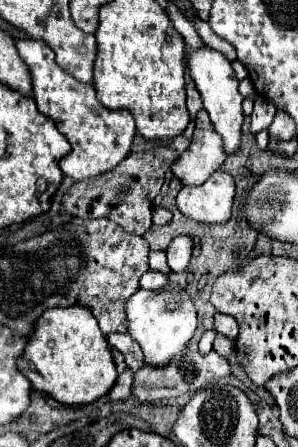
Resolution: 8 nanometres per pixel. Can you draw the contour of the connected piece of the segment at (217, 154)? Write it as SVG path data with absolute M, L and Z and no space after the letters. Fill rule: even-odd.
M205 111L197 115L195 123L195 137L189 149L181 153L181 157L171 165L171 173L183 185L205 183L215 171L221 169L223 161L227 159L223 155L223 141L219 135L215 135L215 131L211 131L211 123Z

